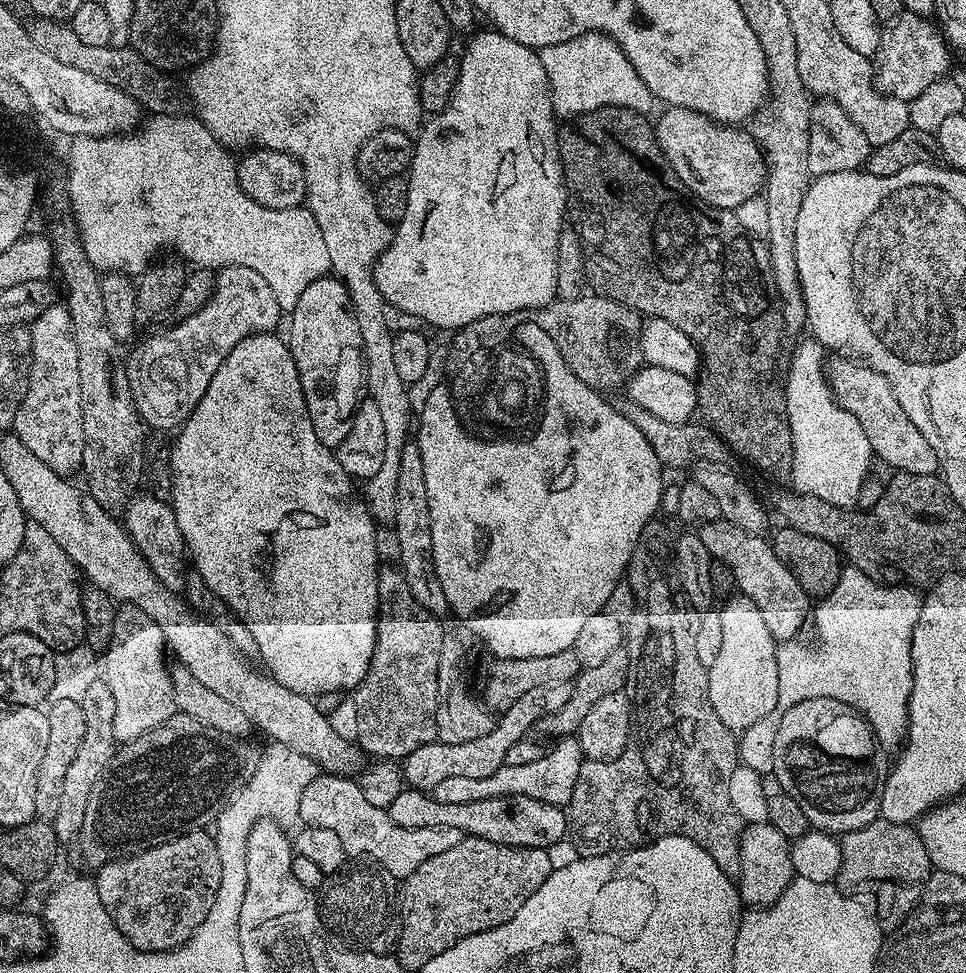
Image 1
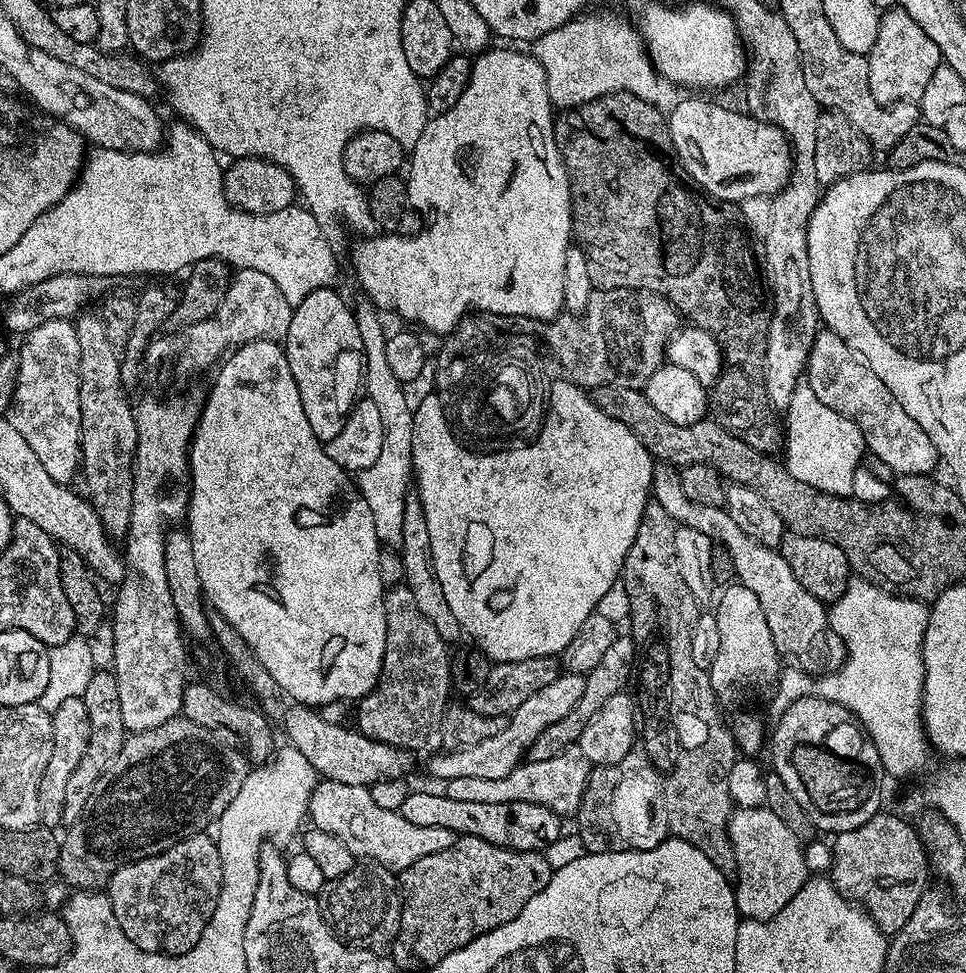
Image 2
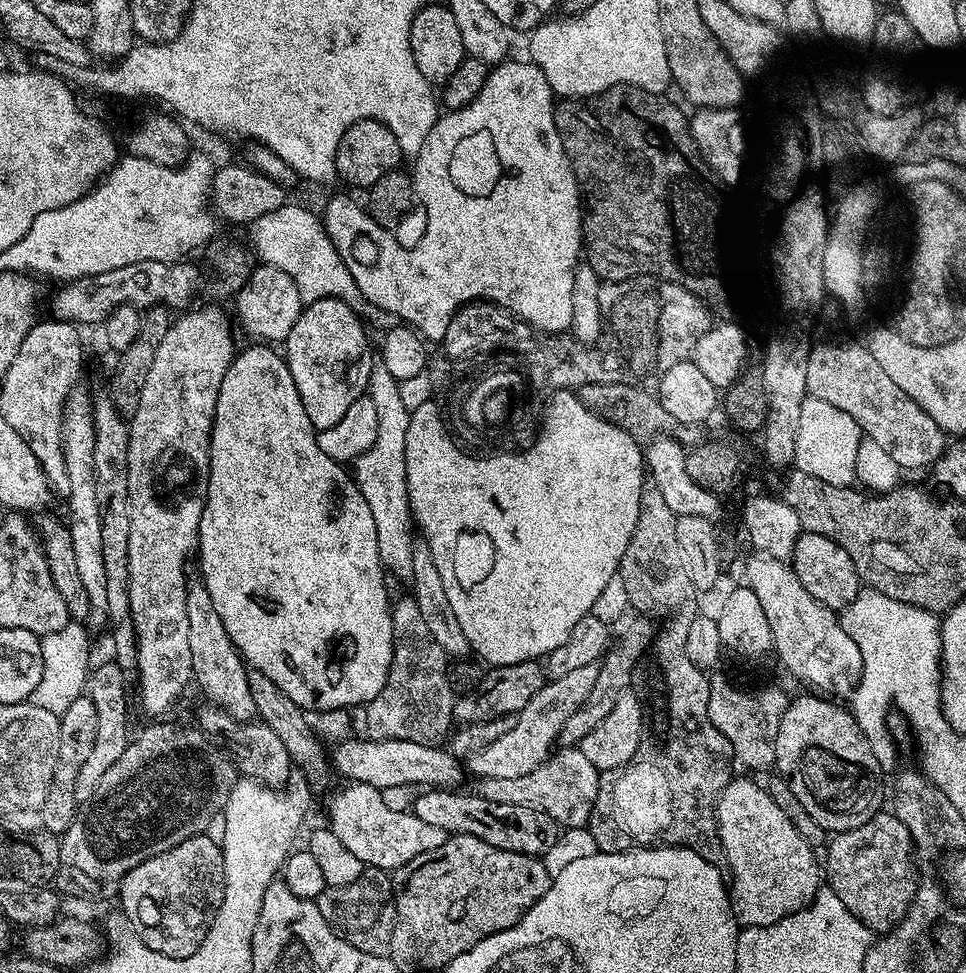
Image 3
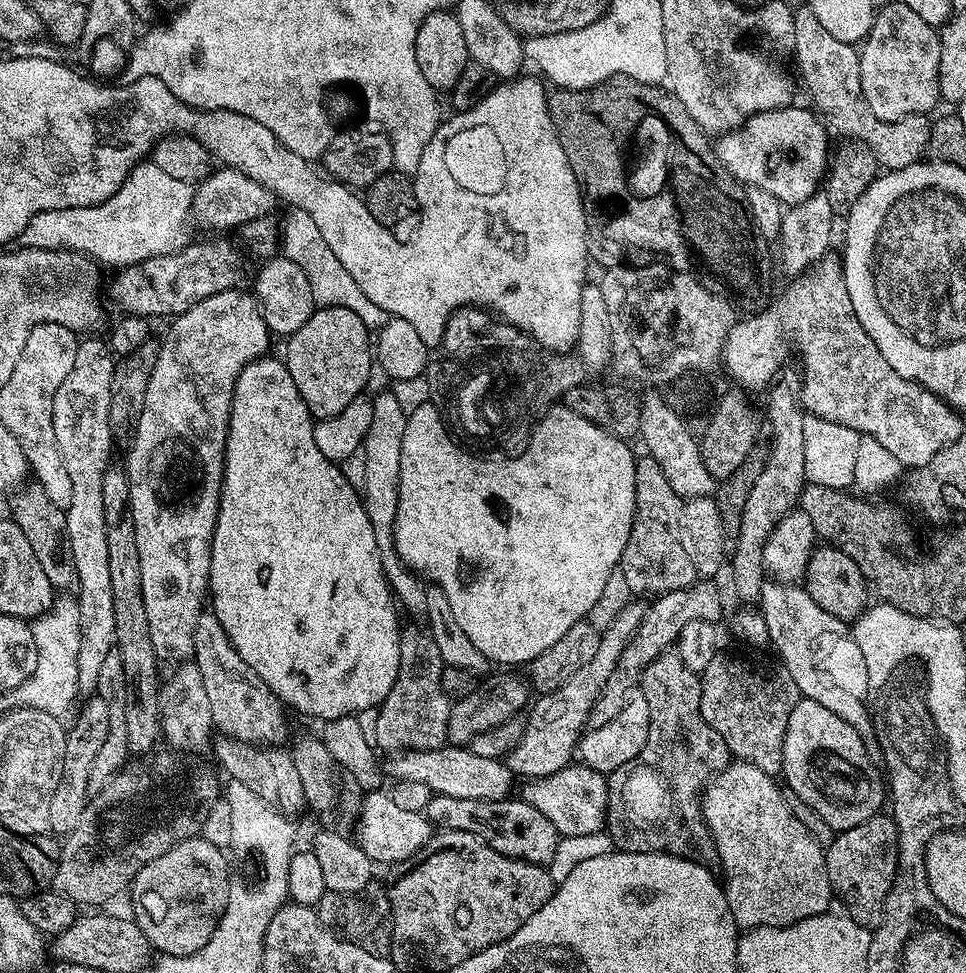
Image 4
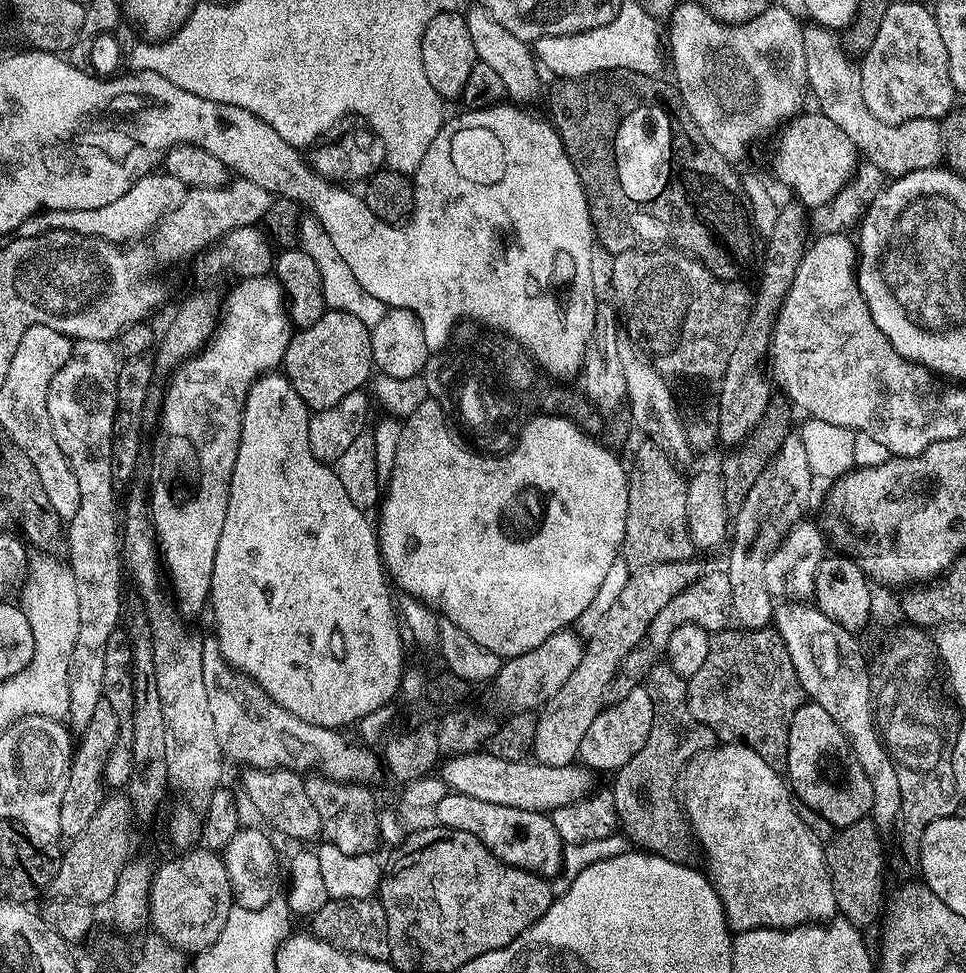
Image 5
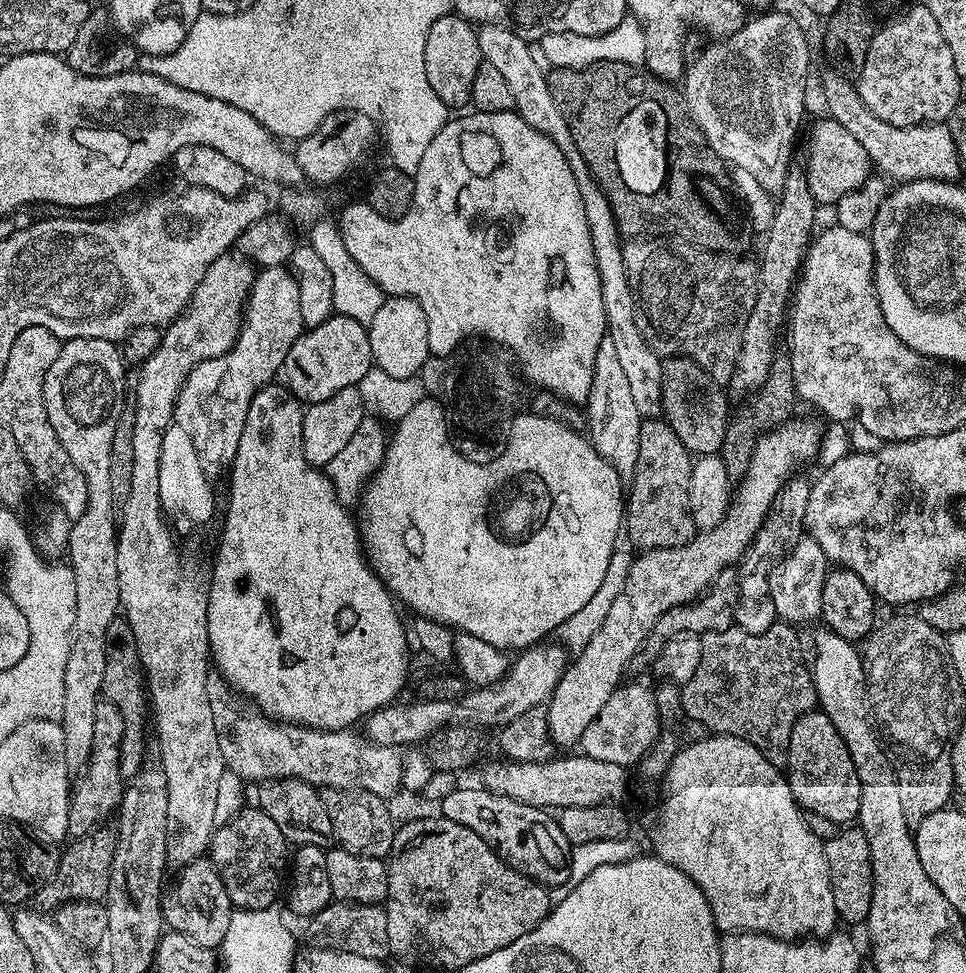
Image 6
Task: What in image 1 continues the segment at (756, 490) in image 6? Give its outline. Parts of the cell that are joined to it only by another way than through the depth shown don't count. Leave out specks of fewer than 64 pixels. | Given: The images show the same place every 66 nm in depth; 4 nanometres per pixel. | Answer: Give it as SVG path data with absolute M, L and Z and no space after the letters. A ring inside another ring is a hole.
M567 684L541 686L539 690L530 690L527 694L522 694L522 698L514 702L514 706L499 713L494 730L490 730L490 734L485 734L482 738L454 745L437 742L418 746L418 750L411 752L402 761L405 785L410 788L431 790L438 786L438 782L443 782L446 778L486 778L487 775L494 774L494 770L504 765L510 746L514 746L514 742L521 740L530 730L530 726L538 722L538 718L554 710L562 710L562 706L566 706L571 693L572 689Z

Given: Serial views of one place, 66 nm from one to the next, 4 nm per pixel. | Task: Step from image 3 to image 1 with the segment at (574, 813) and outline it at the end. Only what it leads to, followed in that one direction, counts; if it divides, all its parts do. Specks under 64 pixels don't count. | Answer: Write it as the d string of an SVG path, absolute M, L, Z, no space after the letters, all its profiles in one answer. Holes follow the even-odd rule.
M561 736L543 756L534 758L534 762L522 762L522 766L504 763L486 778L446 778L443 782L438 782L436 788L431 789L430 795L438 802L446 802L446 806L482 802L482 798L503 796L525 796L538 802L567 806L574 794L574 782L578 782L578 770L584 765L585 759L576 736Z

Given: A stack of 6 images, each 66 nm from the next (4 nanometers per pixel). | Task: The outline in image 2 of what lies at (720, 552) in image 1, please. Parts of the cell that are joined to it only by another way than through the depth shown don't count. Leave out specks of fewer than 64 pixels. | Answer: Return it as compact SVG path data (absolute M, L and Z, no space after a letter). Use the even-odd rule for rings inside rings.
M663 462L657 463L652 470L652 496L670 514L670 518L676 520L677 525L685 528L693 528L702 534L711 536L717 544L724 544L727 551L730 552L734 560L734 569L736 569L736 579L742 586L752 590L758 596L759 605L762 606L762 612L766 616L766 623L770 626L770 635L774 638L774 644L777 647L781 657L790 659L795 667L804 669L809 674L823 674L825 672L834 672L844 664L845 651L844 644L840 636L834 631L832 625L828 623L829 609L824 601L814 598L798 578L794 578L794 570L790 570L790 565L786 563L786 558L775 548L767 548L762 542L750 538L750 534L742 534L730 518L727 507L715 508L714 506L702 506L702 502L690 502L686 498L686 490L682 488L679 471L671 464Z

